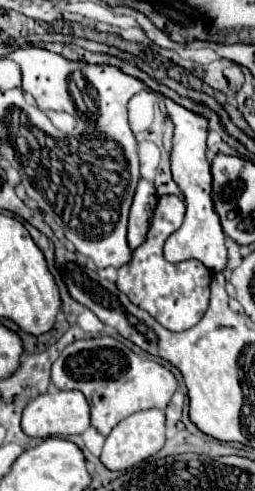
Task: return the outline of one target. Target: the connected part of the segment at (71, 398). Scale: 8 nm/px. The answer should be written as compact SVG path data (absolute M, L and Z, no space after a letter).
M56 391L44 393L32 399L22 415L22 429L30 437L46 439L46 437L68 437L76 433L84 433L90 427L90 407L86 397L80 391Z

